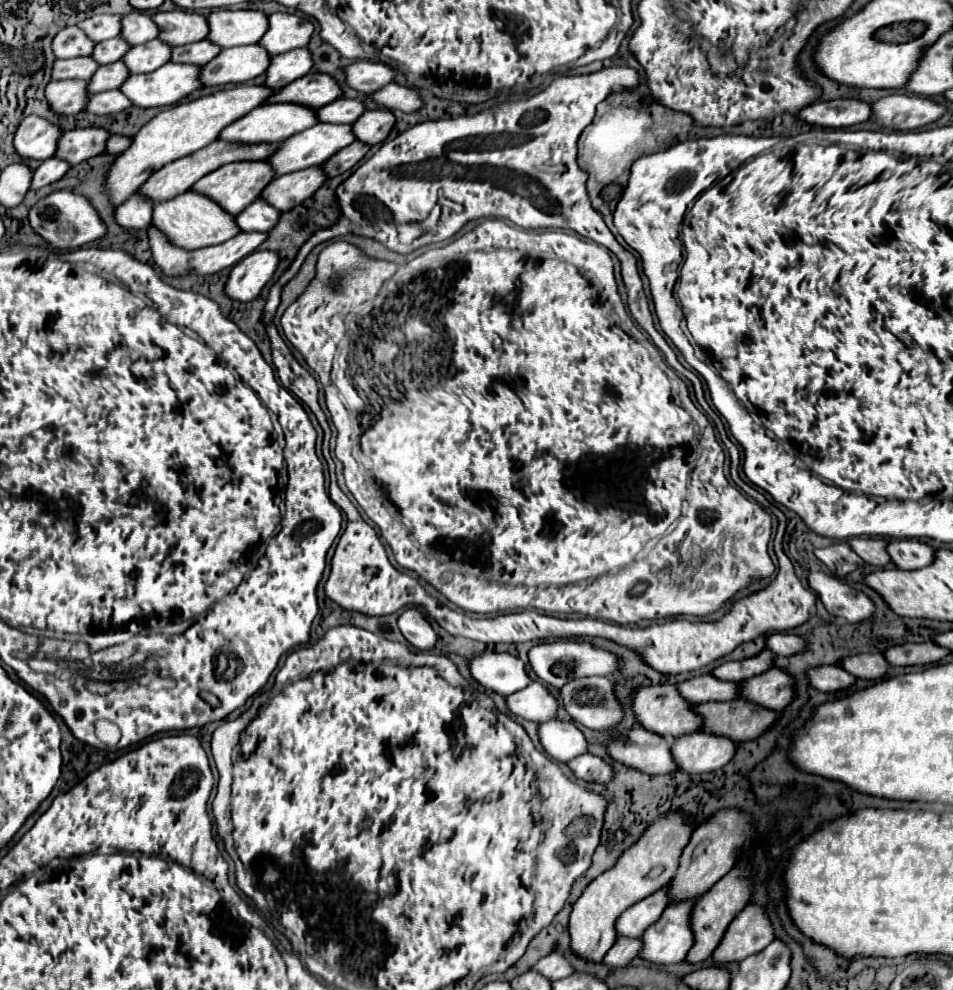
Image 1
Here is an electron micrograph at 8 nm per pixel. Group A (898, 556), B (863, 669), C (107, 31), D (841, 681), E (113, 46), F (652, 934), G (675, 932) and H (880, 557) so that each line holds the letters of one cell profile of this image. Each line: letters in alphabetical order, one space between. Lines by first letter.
A
B
C
D
E
F G
H

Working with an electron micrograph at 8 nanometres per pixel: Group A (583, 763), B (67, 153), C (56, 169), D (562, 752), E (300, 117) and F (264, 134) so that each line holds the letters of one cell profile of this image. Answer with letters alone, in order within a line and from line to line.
A
B
C
D
E F

